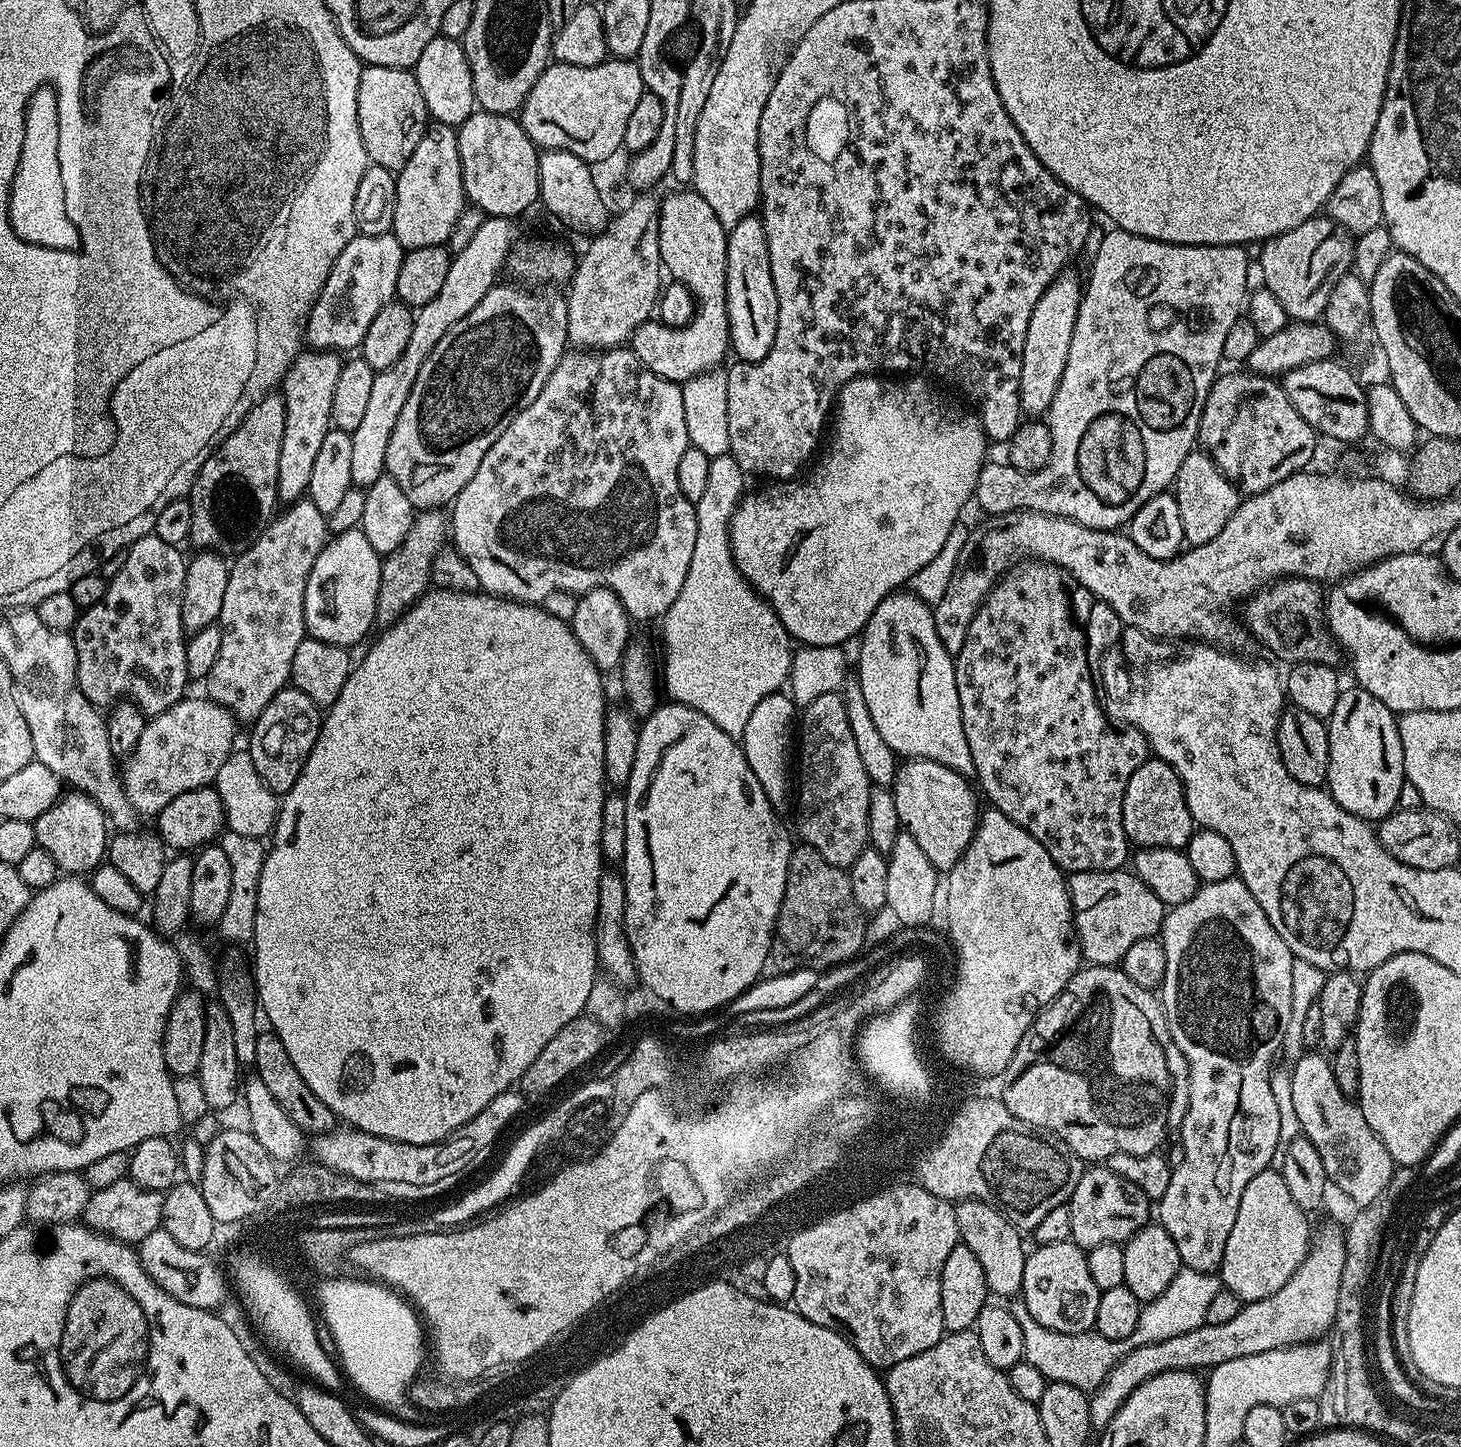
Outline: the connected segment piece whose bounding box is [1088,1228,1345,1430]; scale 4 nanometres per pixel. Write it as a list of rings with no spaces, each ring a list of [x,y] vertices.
[[[1324,1228],[1320,1233],[1311,1237],[1308,1253],[1304,1261],[1294,1270],[1290,1282],[1278,1290],[1278,1294],[1270,1294],[1270,1298],[1261,1300],[1249,1300],[1241,1307],[1240,1313],[1230,1322],[1225,1324],[1209,1324],[1205,1322],[1194,1330],[1186,1330],[1186,1334],[1178,1334],[1174,1338],[1159,1340],[1153,1344],[1143,1344],[1137,1348],[1131,1348],[1125,1353],[1108,1372],[1107,1378],[1100,1383],[1095,1392],[1089,1395],[1090,1422],[1093,1429],[1103,1430],[1114,1418],[1114,1414],[1126,1402],[1126,1398],[1142,1382],[1146,1382],[1152,1376],[1174,1370],[1201,1370],[1200,1368],[1216,1368],[1219,1364],[1228,1364],[1231,1360],[1244,1360],[1247,1356],[1263,1357],[1271,1354],[1275,1348],[1299,1346],[1305,1342],[1316,1342],[1321,1339],[1324,1331],[1331,1329],[1335,1322],[1335,1314],[1338,1310],[1339,1282],[1342,1277],[1344,1262],[1343,1240],[1345,1233],[1339,1228]]]

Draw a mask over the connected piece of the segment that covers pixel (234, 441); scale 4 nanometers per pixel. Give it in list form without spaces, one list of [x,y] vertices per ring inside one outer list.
[[[283,395],[263,396],[249,412],[243,413],[236,429],[208,455],[206,462],[198,470],[196,481],[192,483],[191,493],[187,497],[192,516],[188,538],[193,545],[197,544],[197,549],[213,550],[225,558],[235,558],[247,550],[268,527],[274,516],[272,507],[278,504],[278,458],[282,450],[282,430],[285,426]]]

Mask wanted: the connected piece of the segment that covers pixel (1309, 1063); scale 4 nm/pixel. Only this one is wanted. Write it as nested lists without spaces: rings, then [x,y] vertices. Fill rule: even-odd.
[[[1312,1052],[1290,1068],[1293,1082],[1295,1113],[1300,1131],[1322,1154],[1329,1181],[1338,1185],[1350,1196],[1356,1206],[1374,1202],[1393,1183],[1394,1165],[1386,1146],[1370,1130],[1359,1103],[1353,1102],[1334,1082],[1334,1070],[1329,1057]]]

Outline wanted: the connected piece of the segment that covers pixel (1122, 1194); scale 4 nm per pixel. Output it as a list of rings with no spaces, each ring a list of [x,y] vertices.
[[[1107,1166],[1085,1167],[1067,1205],[1070,1210],[1071,1241],[1085,1250],[1103,1244],[1123,1245],[1150,1220],[1148,1216],[1150,1201],[1146,1194],[1142,1194],[1142,1190],[1134,1186],[1134,1182],[1118,1178],[1118,1174],[1111,1172]]]

